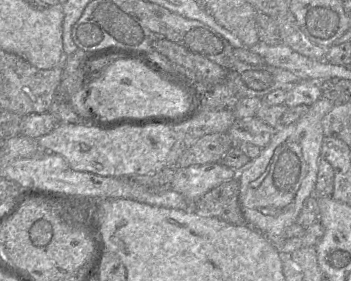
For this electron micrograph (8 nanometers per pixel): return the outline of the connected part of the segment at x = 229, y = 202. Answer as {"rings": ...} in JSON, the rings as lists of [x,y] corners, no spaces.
{"rings":[[[237,178],[225,181],[191,205],[197,214],[216,217],[233,225],[246,224],[239,204],[240,184]]]}

